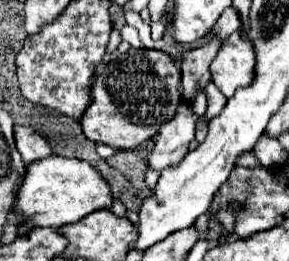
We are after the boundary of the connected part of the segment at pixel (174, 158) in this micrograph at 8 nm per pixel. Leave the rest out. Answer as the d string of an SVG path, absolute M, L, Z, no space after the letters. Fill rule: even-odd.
M180 100L174 118L160 126L154 150L150 152L150 168L162 172L168 166L178 164L188 154L188 144L194 140L196 118L192 104Z

